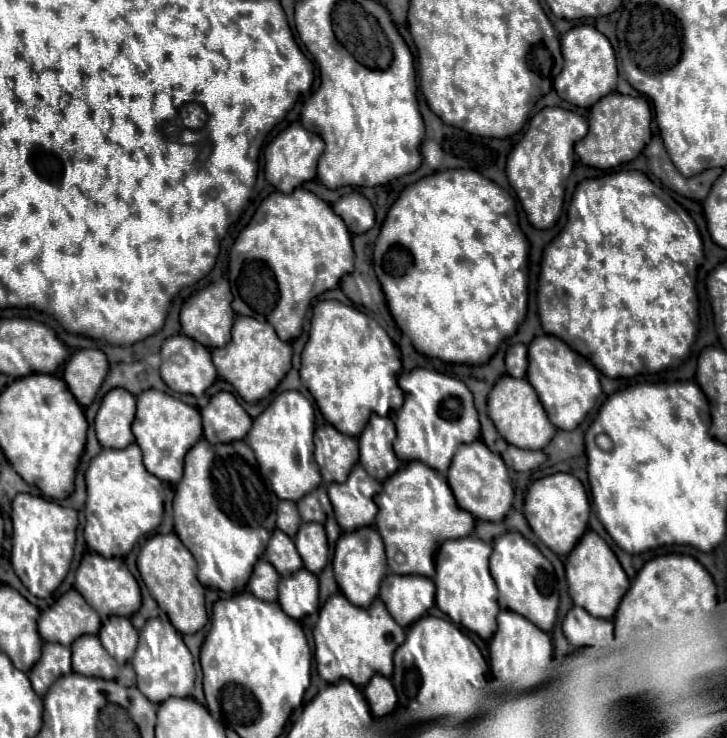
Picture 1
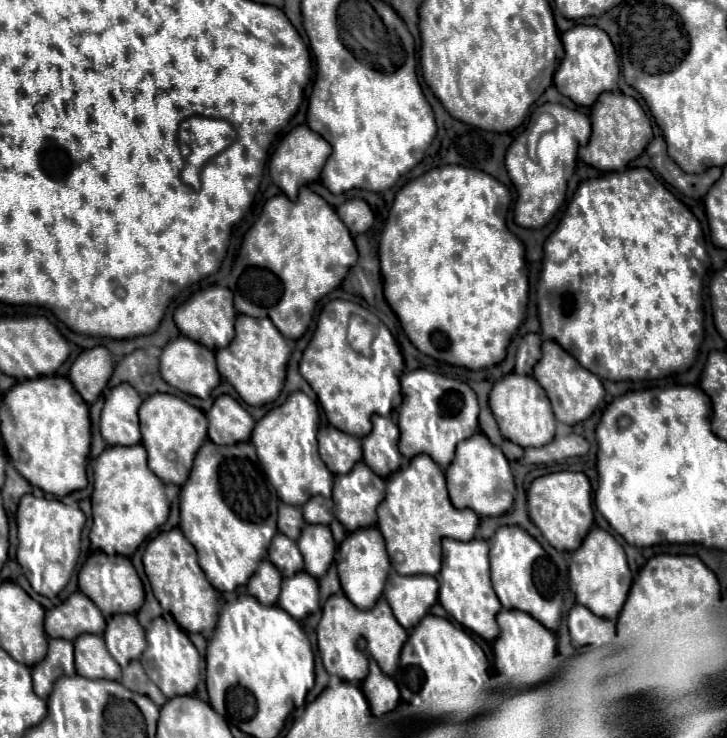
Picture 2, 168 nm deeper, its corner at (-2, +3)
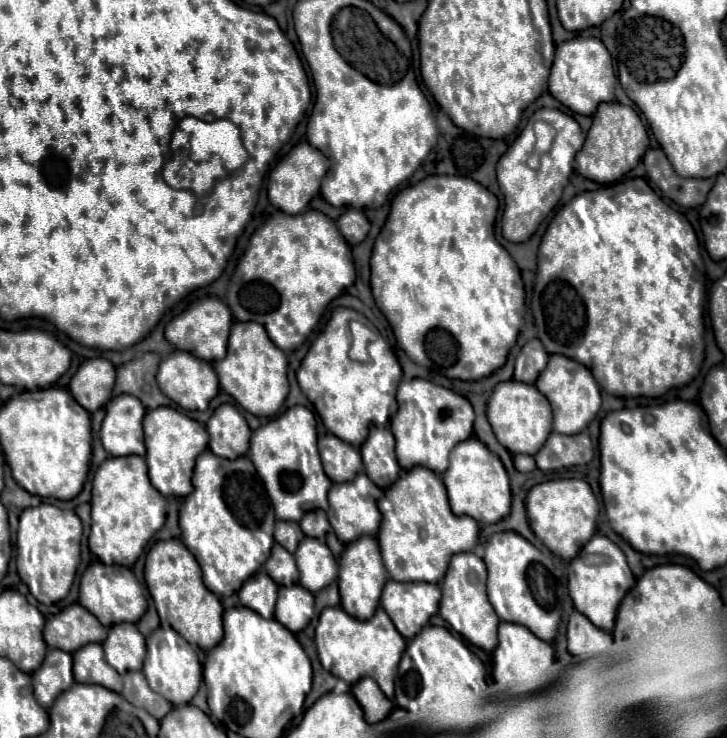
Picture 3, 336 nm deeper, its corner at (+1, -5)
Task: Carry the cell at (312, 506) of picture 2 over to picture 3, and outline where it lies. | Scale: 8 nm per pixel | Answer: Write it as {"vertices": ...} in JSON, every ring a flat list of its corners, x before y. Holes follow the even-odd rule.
{"vertices":[[316,509,310,511,308,515,304,515,304,519,300,519,300,527,308,537,316,537,316,539,324,539,326,533,330,531,330,523,324,511]]}

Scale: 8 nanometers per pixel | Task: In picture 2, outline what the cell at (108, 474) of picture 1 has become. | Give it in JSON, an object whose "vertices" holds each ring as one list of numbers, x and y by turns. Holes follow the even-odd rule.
{"vertices":[[143,445,107,447,99,457,90,460,90,465,94,477,91,495,93,523,89,533,90,546,92,549,105,551,107,555,131,557,137,551,137,547,145,541,145,537,150,537,157,527,161,527,167,521,169,503,165,497,165,485,147,467,147,451]]}

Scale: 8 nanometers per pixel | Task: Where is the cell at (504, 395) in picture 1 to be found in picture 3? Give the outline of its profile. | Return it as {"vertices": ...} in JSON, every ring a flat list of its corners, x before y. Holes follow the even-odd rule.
{"vertices":[[514,379,498,383,488,399,488,421,494,429,496,439,510,451,510,453,526,453,536,455,544,441,552,431,552,409,548,399,536,391,534,385,518,383]]}

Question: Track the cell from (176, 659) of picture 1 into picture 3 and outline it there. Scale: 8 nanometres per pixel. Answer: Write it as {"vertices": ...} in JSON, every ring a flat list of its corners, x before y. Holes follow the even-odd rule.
{"vertices":[[158,627,152,635,146,637,146,659,142,673,146,675,152,691,164,695,164,699,168,699,172,705,190,703,202,681,202,665,194,647,170,627]]}

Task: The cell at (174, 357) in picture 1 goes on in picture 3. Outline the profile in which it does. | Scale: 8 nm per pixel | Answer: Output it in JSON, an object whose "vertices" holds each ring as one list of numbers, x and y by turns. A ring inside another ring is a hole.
{"vertices":[[172,351,166,359,162,359,156,381,158,381,160,391,166,397,170,397,182,409,190,409,190,411,192,409,204,411,208,407,210,399,216,397,216,393,218,393,218,377,214,373,212,365,204,359,196,359,194,355,188,355,186,351]]}

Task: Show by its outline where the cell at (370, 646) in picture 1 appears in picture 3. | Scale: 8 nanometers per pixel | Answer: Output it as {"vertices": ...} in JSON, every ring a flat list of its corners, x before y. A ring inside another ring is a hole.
{"vertices":[[326,607,320,613,314,641,324,671,344,679,348,685,360,681,362,677,372,677,386,697,394,699,394,677,398,661,406,649,406,639,396,631,394,623,388,619,382,607,378,607,376,615,368,621,352,619,342,607]]}

